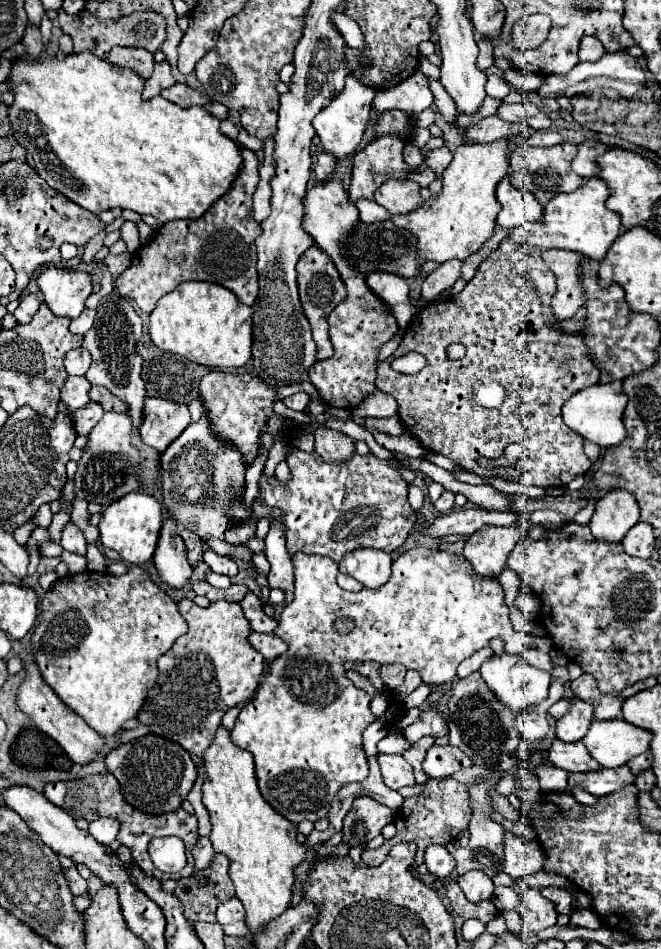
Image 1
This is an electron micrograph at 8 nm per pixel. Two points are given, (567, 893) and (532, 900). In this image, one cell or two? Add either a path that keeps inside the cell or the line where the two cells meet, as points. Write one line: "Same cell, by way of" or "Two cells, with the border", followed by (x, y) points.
Two cells, with the border (540, 889), (540, 893), (545, 898), (548, 898), (549, 900), (551, 900), (551, 902), (554, 902), (556, 904), (558, 915)

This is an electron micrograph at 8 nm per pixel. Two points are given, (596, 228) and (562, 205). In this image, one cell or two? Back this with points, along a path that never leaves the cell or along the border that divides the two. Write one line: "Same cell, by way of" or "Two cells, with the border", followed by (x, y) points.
Same cell, by way of (595, 226)

